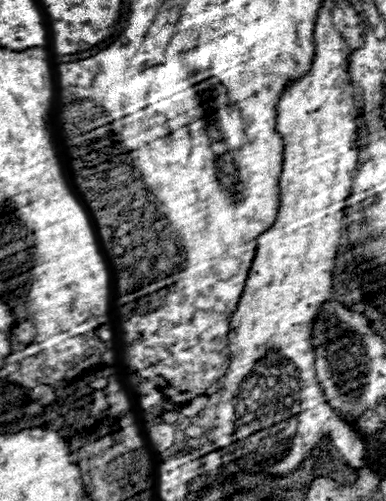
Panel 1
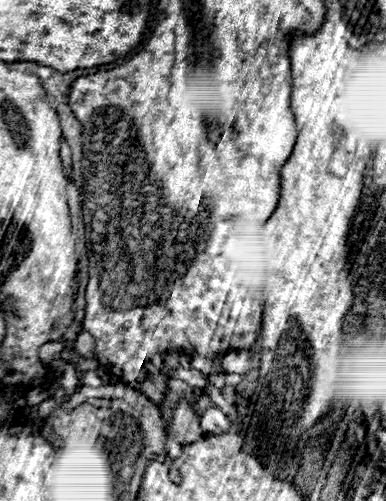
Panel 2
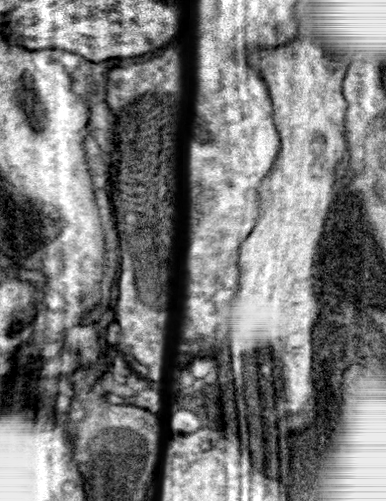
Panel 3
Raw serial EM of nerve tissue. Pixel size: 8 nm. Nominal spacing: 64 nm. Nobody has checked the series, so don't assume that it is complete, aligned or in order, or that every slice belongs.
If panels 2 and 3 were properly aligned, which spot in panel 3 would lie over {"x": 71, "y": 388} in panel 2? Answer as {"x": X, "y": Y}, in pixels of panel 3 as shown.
{"x": 93, "y": 380}

